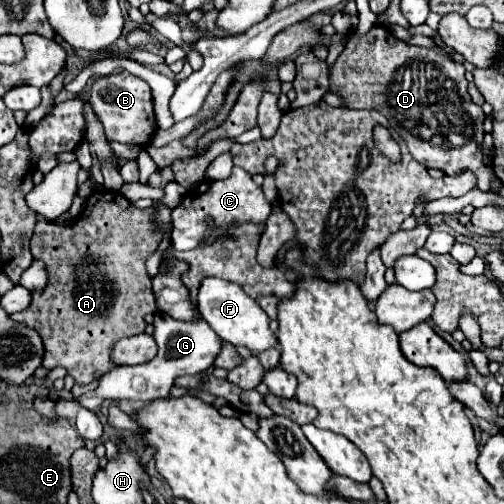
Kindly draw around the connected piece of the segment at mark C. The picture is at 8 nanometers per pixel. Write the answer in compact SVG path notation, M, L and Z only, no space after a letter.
M233 166L233 172L225 180L215 180L215 182L203 182L197 188L189 190L187 196L181 200L181 204L171 212L173 218L173 234L171 242L177 250L191 250L205 242L205 232L207 232L207 222L205 216L213 216L215 224L223 228L233 228L239 226L239 222L257 222L263 224L267 216L271 214L271 204L267 202L261 186L257 186L251 180L251 174Z

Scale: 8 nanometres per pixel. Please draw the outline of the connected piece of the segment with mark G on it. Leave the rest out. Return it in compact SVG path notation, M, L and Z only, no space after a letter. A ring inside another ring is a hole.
M155 314L153 320L155 332L153 338L159 346L157 356L147 362L147 364L139 364L139 366L117 366L111 372L101 376L101 384L97 390L87 392L83 396L77 398L77 402L83 408L89 408L93 412L99 410L103 400L157 400L157 398L167 398L169 390L173 386L173 380L177 376L185 376L185 374L199 374L205 372L207 368L213 366L217 354L221 352L223 340L215 334L215 330L201 318L197 318L197 322L181 322L175 318L169 318L169 314ZM121 380L121 382L119 382Z

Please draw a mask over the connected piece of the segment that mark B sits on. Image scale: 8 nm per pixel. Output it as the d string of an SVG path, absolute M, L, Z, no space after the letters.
M125 70L97 78L93 84L89 102L91 102L97 118L105 126L105 136L109 142L147 146L153 140L153 136L157 132L157 122L155 122L151 88L145 80L133 76Z

